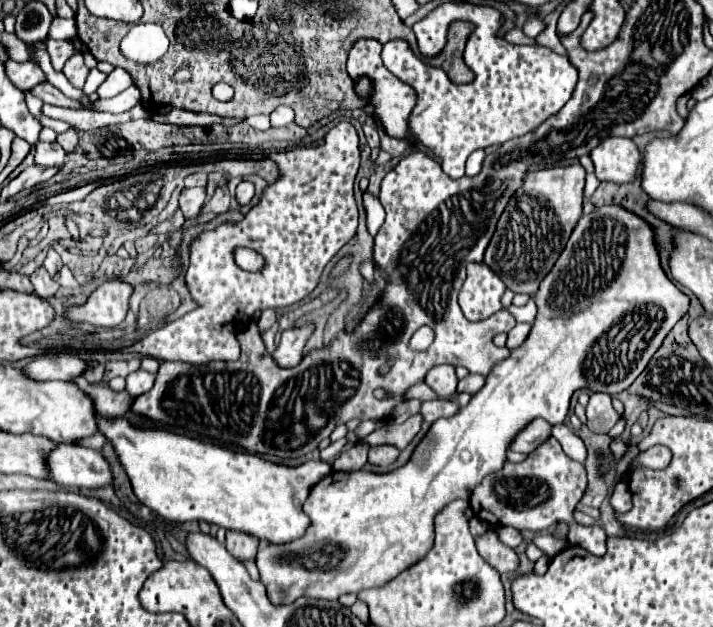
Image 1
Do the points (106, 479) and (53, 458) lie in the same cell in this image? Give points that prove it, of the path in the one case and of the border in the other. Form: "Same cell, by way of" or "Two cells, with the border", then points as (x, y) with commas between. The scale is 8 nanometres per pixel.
Same cell, by way of (104, 479), (75, 467)

